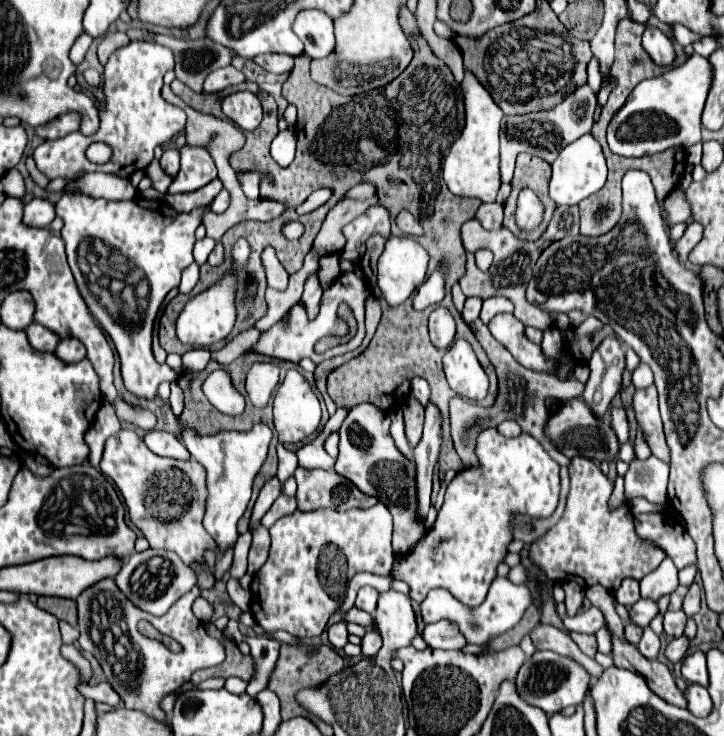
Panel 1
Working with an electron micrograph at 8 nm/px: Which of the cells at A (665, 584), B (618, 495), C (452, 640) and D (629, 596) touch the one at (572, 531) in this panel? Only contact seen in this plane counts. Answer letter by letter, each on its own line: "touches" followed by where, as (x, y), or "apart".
A: touches (654, 569)
B: touches (609, 499)
C: apart
D: touches (625, 579)

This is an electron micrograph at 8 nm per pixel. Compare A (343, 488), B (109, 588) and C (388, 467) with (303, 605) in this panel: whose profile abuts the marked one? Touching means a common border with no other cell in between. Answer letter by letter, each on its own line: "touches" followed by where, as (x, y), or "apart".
A: touches (338, 510)
B: apart
C: touches (391, 522)

